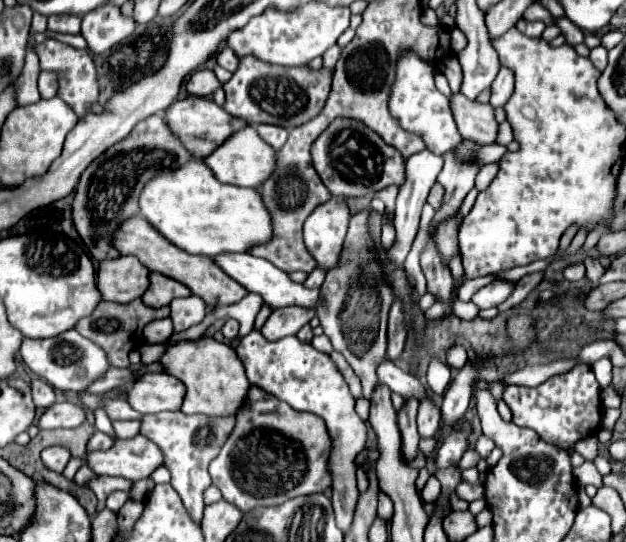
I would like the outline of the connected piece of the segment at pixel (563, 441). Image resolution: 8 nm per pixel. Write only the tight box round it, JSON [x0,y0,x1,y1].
[504,364,602,450]

